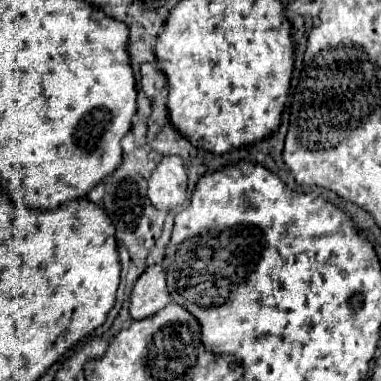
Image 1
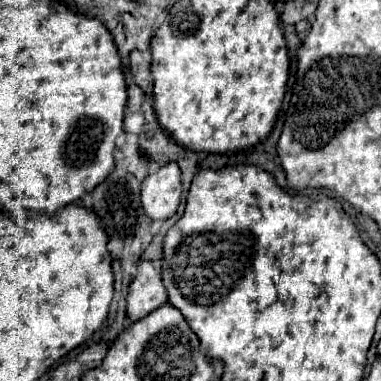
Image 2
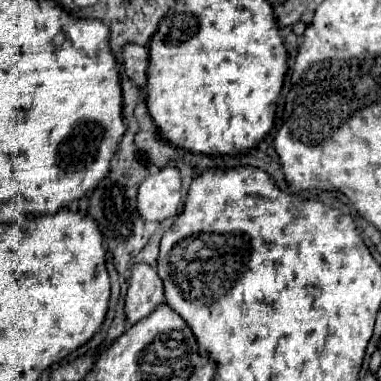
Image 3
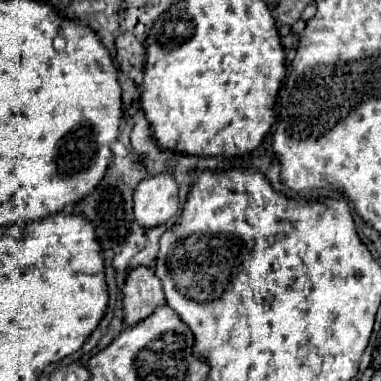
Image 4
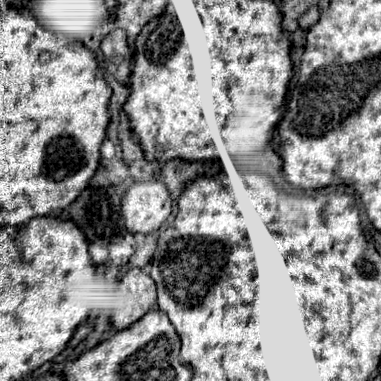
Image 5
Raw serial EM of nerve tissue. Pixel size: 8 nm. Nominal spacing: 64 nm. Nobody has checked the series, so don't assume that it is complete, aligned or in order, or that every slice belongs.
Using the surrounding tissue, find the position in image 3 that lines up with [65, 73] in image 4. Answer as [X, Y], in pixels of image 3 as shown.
[65, 73]

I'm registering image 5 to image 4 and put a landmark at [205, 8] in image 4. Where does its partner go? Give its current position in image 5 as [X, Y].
[214, 5]

